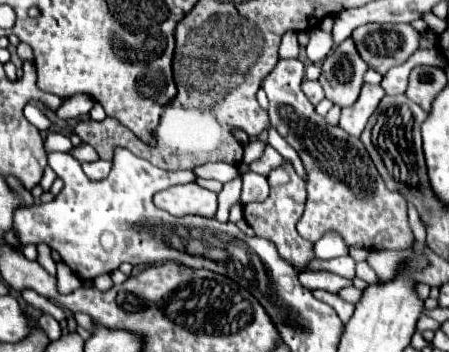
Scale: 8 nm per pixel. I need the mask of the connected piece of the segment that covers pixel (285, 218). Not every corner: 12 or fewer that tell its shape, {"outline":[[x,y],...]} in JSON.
{"outline":[[286,161],[270,171],[270,197],[244,205],[258,237],[302,269],[314,257],[296,223],[304,179]]}

